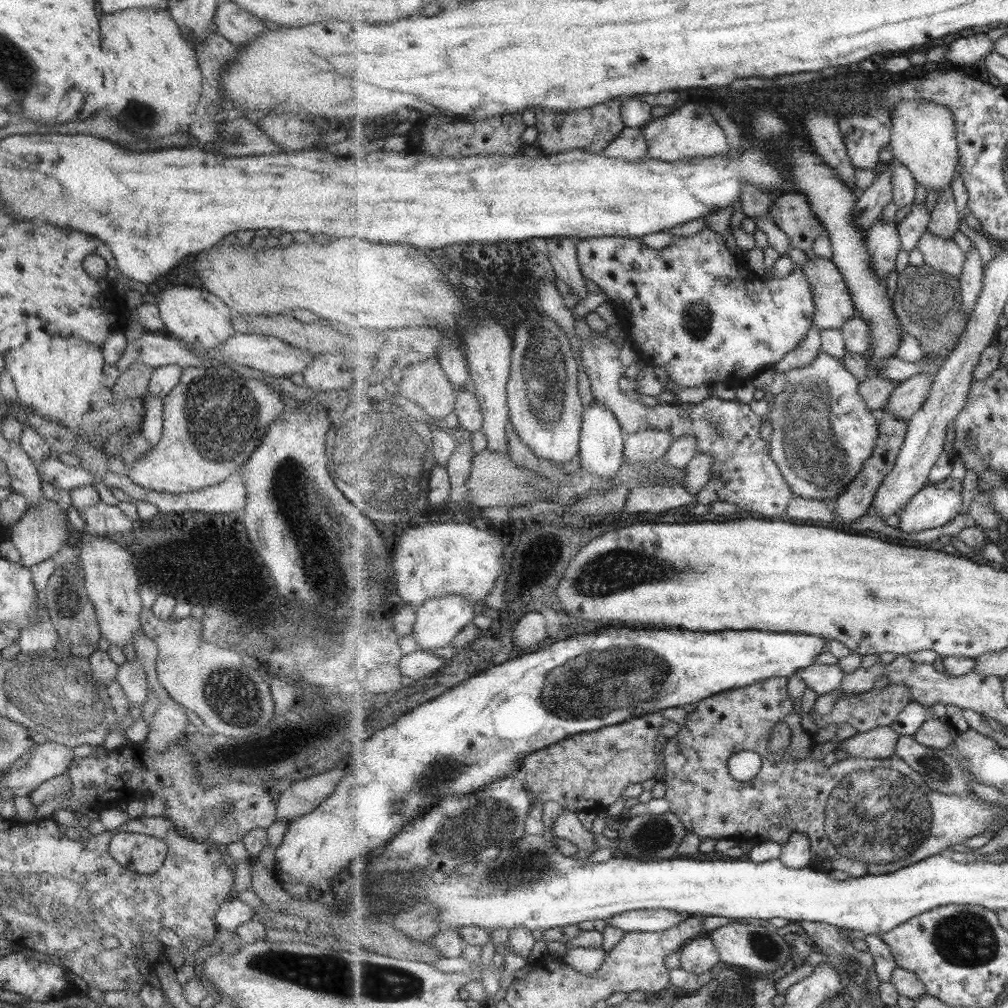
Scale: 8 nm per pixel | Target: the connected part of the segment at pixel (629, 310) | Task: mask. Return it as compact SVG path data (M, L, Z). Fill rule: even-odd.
M710 227L702 229L693 236L678 237L677 241L671 247L665 249L655 249L642 242L640 238L632 236L619 237L594 237L581 239L578 244L579 259L585 278L593 280L596 284L608 294L609 301L613 306L622 306L622 314L626 314L626 326L630 326L628 332L629 338L633 338L642 352L654 360L656 366L662 367L670 380L679 386L694 388L694 386L714 385L716 382L723 382L732 387L739 385L742 381L753 380L767 368L772 368L782 359L794 352L808 336L810 328L815 324L817 313L817 301L814 298L813 285L808 279L808 274L800 266L796 265L790 276L786 278L768 277L763 278L758 273L749 268L749 265L738 258L730 248L727 238L724 238L720 232L711 230Z

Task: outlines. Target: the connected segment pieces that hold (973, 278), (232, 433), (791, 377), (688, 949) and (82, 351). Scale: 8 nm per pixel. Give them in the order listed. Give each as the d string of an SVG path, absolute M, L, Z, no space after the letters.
M972 242L972 249L968 252L963 275L961 276L963 286L963 295L965 298L966 318L971 318L975 306L979 303L978 299L984 290L985 283L985 266L984 258L980 248Z
M227 364L184 368L178 384L163 398L163 435L159 443L136 460L126 475L142 488L171 493L194 492L228 480L231 474L241 472L269 426L283 414L280 394L267 380L246 377Z
M824 352L810 364L786 371L787 383L766 416L777 423L776 433L770 439L774 460L783 470L787 481L798 495L804 498L822 500L838 499L850 483L861 473L865 462L873 456L880 436L881 417L873 411L861 393L861 382L850 372L842 359Z
M709 935L688 943L680 952L681 968L698 975L710 972L722 962L721 951Z
M62 335L50 338L50 342L24 341L6 351L3 359L17 388L19 402L64 426L66 421L76 420L95 401L105 365L102 346Z

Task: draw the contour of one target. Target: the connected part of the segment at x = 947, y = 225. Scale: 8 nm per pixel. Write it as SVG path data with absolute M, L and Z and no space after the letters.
M950 186L946 194L938 199L938 204L932 212L933 220L929 226L930 232L942 238L953 239L960 230L960 208L956 204L954 188Z

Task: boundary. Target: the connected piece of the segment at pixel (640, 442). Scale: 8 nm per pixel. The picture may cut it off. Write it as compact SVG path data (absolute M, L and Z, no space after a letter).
M660 429L638 431L628 437L625 456L632 463L648 463L653 465L662 455L667 455L675 443L672 432Z

